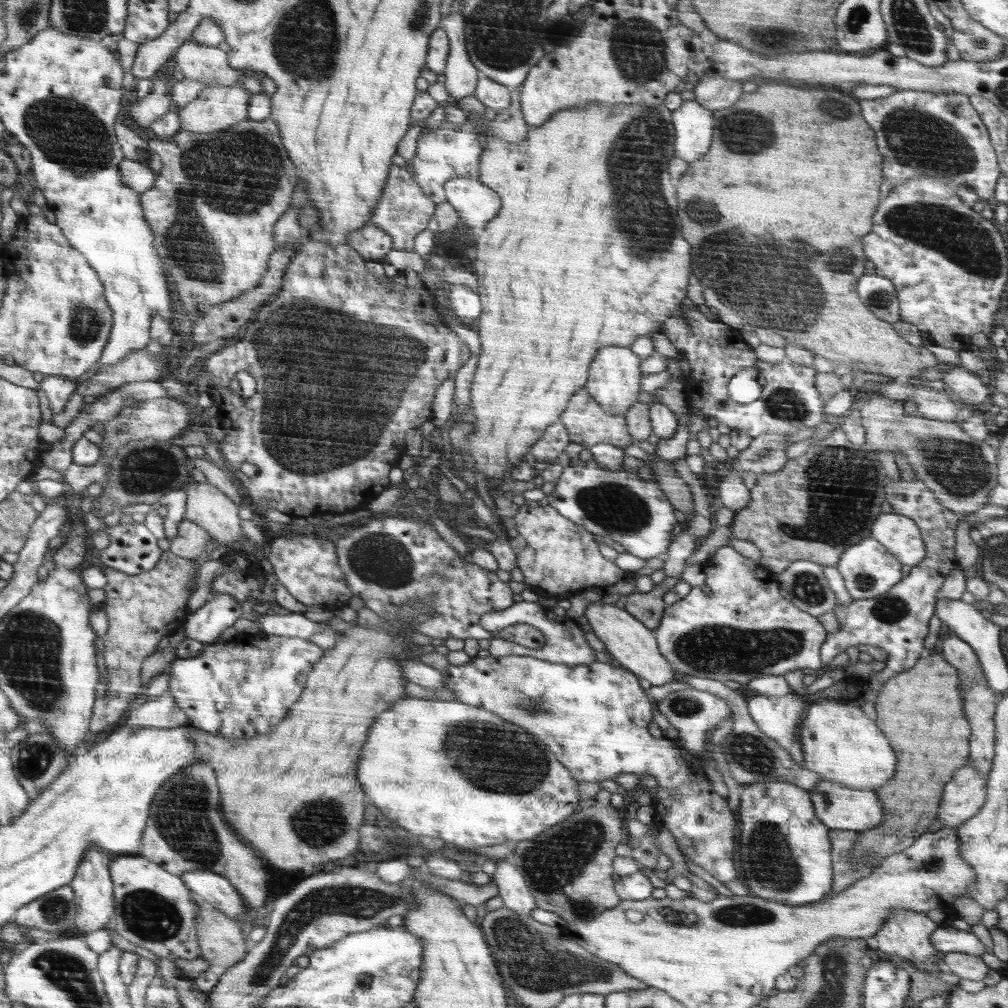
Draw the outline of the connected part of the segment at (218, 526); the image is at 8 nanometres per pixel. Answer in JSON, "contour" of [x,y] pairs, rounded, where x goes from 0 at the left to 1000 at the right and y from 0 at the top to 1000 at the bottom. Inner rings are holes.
{"contour":[[[190,478],[185,486],[187,490],[186,507],[183,514],[189,515],[190,518],[197,519],[202,522],[210,531],[210,534],[220,541],[228,543],[231,547],[242,546],[238,542],[236,545],[231,544],[232,540],[244,536],[244,528],[242,528],[242,516],[238,514],[238,501],[228,494],[218,484],[210,481],[208,478],[195,479]]]}

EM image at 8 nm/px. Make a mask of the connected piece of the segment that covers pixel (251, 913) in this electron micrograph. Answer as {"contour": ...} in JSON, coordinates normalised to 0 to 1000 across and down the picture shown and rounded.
{"contour":[[[198,754],[187,759],[159,784],[151,797],[149,814],[138,848],[178,869],[190,863],[206,863],[228,872],[246,896],[246,909],[240,911],[238,917],[243,925],[250,923],[250,911],[254,911],[254,903],[264,893],[262,855],[256,843],[248,841],[224,815],[217,769],[213,761],[204,755]]]}

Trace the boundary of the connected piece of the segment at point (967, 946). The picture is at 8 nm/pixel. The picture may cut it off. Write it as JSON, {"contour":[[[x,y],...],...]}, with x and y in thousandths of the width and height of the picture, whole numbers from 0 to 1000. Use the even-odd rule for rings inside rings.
{"contour":[[[932,919],[925,929],[929,943],[938,945],[957,945],[973,949],[978,945],[972,932],[963,924],[948,922],[944,919]]]}

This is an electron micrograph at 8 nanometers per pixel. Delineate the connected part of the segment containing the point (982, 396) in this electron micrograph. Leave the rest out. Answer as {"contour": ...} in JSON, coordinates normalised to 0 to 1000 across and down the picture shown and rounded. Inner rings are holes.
{"contour":[[[949,363],[936,368],[937,379],[942,393],[958,403],[975,400],[981,390],[981,384],[974,380],[972,373]]]}

